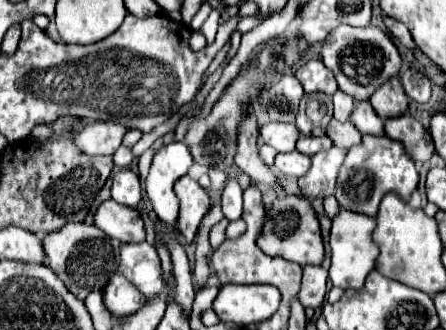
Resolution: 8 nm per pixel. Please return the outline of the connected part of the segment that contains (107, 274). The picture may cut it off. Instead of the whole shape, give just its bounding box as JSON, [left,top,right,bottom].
[44,223,120,299]

